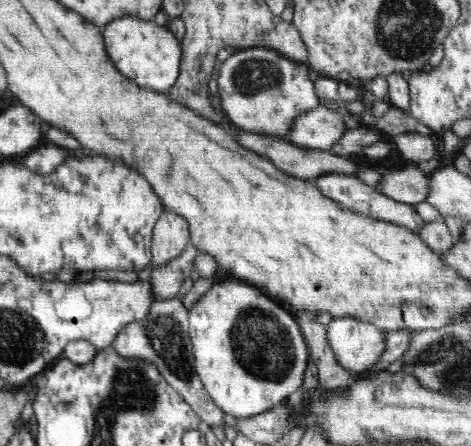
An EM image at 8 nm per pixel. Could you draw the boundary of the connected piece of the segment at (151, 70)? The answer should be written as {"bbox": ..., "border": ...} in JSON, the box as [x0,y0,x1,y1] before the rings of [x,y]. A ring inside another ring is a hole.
{"bbox":[101,17,182,93],"border":[[[123,17],[112,20],[101,29],[104,50],[109,60],[127,79],[157,93],[166,93],[176,84],[182,58],[181,43],[168,26],[159,26],[154,20]]]}

